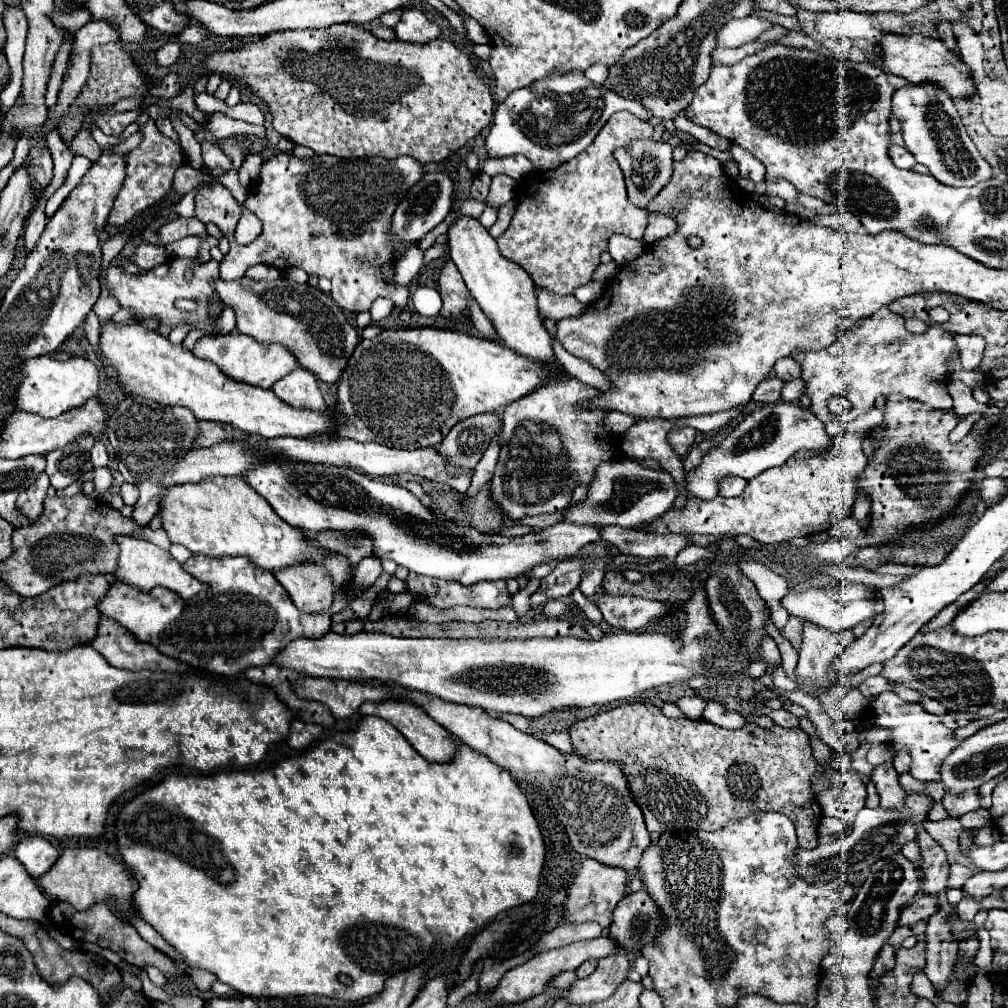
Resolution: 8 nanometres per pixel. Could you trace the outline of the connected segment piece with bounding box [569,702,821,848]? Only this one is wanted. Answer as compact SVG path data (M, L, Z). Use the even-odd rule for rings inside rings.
M631 702L631 704L623 704L615 710L609 710L609 712L603 712L599 716L593 716L593 718L587 718L587 720L579 720L575 722L571 728L569 728L569 734L571 734L571 740L573 740L573 746L575 746L575 752L585 756L585 758L593 758L593 760L617 760L617 762L623 762L625 764L625 774L627 774L627 780L629 780L629 786L631 786L631 792L633 792L633 798L635 802L641 806L643 810L643 816L645 816L645 824L647 824L647 830L651 832L651 838L657 840L663 832L675 832L675 830L719 830L721 826L725 826L727 822L737 822L741 820L745 814L751 814L751 812L769 812L769 810L775 810L775 812L783 812L787 814L793 824L795 824L795 830L797 830L797 840L799 840L799 846L801 848L815 848L819 842L817 842L817 824L819 824L819 818L821 818L821 806L815 798L815 792L811 788L811 780L813 776L817 774L819 770L819 764L813 756L813 750L809 746L809 736L801 730L801 728L781 728L781 726L773 726L771 730L765 730L765 728L759 728L757 724L745 724L743 728L739 730L725 730L725 728L717 728L705 720L689 720L689 718L667 718L661 708L653 706L653 704L641 704L641 702Z

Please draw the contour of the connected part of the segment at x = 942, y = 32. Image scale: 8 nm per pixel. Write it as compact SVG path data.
M949 22L939 24L939 38L941 38L941 42L945 42L945 46L949 46L949 50L953 50L957 54L957 38L955 38L953 26Z

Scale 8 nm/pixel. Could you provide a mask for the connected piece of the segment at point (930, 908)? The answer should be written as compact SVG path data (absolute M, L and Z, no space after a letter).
M921 892L913 904L909 904L909 906L903 908L903 914L901 914L899 924L901 926L911 926L911 924L915 924L919 920L927 920L937 908L939 908L937 898L933 894Z

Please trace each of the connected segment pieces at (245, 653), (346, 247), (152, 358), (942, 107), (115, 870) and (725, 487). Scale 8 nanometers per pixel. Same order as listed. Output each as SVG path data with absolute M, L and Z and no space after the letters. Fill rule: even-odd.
M193 554L185 562L185 570L195 570L195 578L209 584L211 588L207 592L197 594L191 602L183 604L179 596L167 590L141 592L135 586L111 586L105 598L99 602L99 612L125 626L139 642L153 644L161 654L187 662L193 668L201 668L221 676L239 676L249 666L267 666L271 658L291 640L299 636L319 638L331 630L329 612L327 614L299 612L293 606L287 590L277 582L277 578L271 572L257 570L253 562L249 562L249 558L205 558L203 554Z
M289 154L271 156L267 164L261 168L259 182L255 186L257 192L249 192L245 204L239 204L227 188L221 184L209 184L199 188L195 194L195 216L201 222L213 222L221 228L221 232L229 238L231 250L221 262L221 278L241 280L245 270L255 264L267 264L273 268L297 266L307 274L325 276L331 280L331 298L349 312L365 312L371 308L371 302L379 296L389 298L397 308L407 308L411 286L401 286L395 282L395 264L403 258L411 246L405 246L401 254L393 254L389 250L389 218L393 218L393 210L397 202L405 198L407 190L419 182L423 176L423 164L415 162L413 156L399 156L395 160L385 160L381 156L373 158L339 158L339 156L313 156L313 158L293 158ZM241 206L251 210L261 222L263 232L247 246L235 242L235 226L241 218Z
M113 320L105 322L101 326L99 354L117 370L117 378L129 396L139 396L169 406L185 406L197 420L231 424L247 434L257 434L263 438L307 438L315 434L339 436L339 428L343 426L343 418L339 416L335 404L325 412L297 410L287 402L281 402L271 390L227 378L213 362L193 356L193 352L183 344L171 344L167 336L141 326L141 322L125 326L115 324Z
M931 82L907 84L893 92L893 114L901 122L905 148L919 164L925 164L939 182L947 186L975 186L991 178L991 166L981 158L977 146L965 132L953 98Z
M67 848L37 882L51 900L57 898L69 902L77 910L87 910L95 902L103 902L107 896L115 896L121 912L125 910L127 916L137 916L131 904L131 896L137 890L137 880L125 866L121 866L121 862L115 862L111 856L97 848Z
M729 476L729 478L725 478L723 482L721 482L721 486L719 486L719 496L739 496L743 490L745 490L745 486L747 486L747 482L745 480L741 480L741 478L735 478L735 476Z

